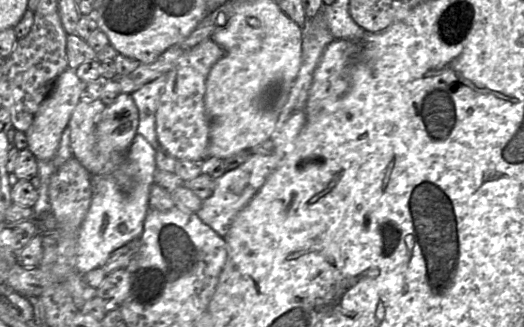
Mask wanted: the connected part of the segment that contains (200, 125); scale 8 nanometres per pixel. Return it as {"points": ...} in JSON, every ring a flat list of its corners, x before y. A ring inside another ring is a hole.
{"points":[[208,38,186,50,168,72,156,113,156,134,160,148,177,160,202,161,207,157,209,123,205,112,206,81,212,66,223,54,223,49]]}

